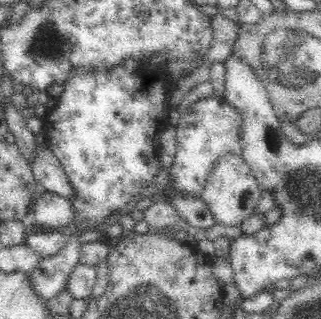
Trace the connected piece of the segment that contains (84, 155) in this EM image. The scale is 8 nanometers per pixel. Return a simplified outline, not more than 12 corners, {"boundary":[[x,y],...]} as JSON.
{"boundary":[[77,68],[41,117],[75,230],[29,273],[43,301],[80,238],[160,174],[173,76]]}

